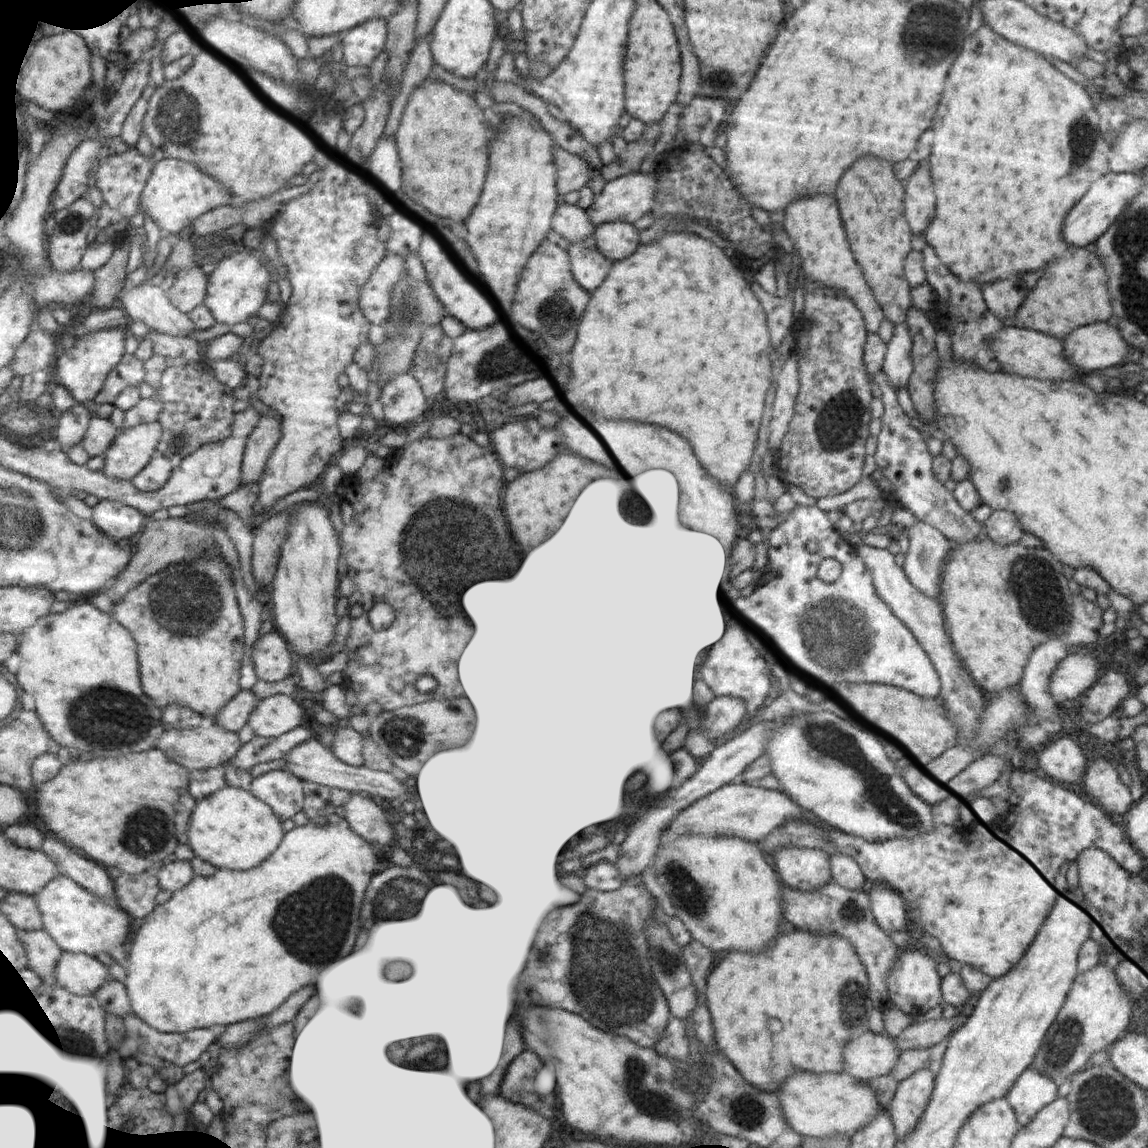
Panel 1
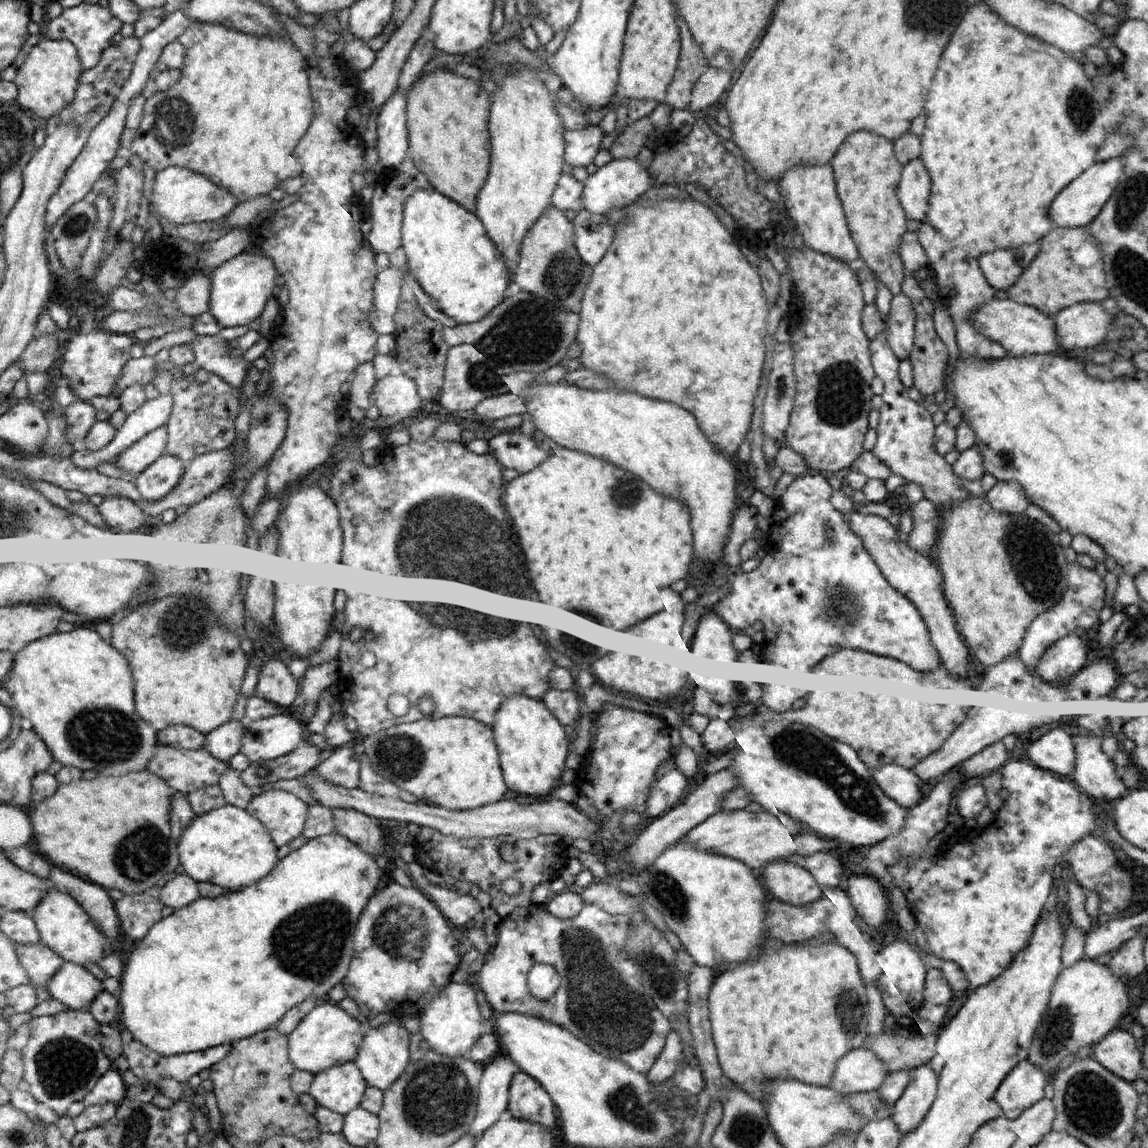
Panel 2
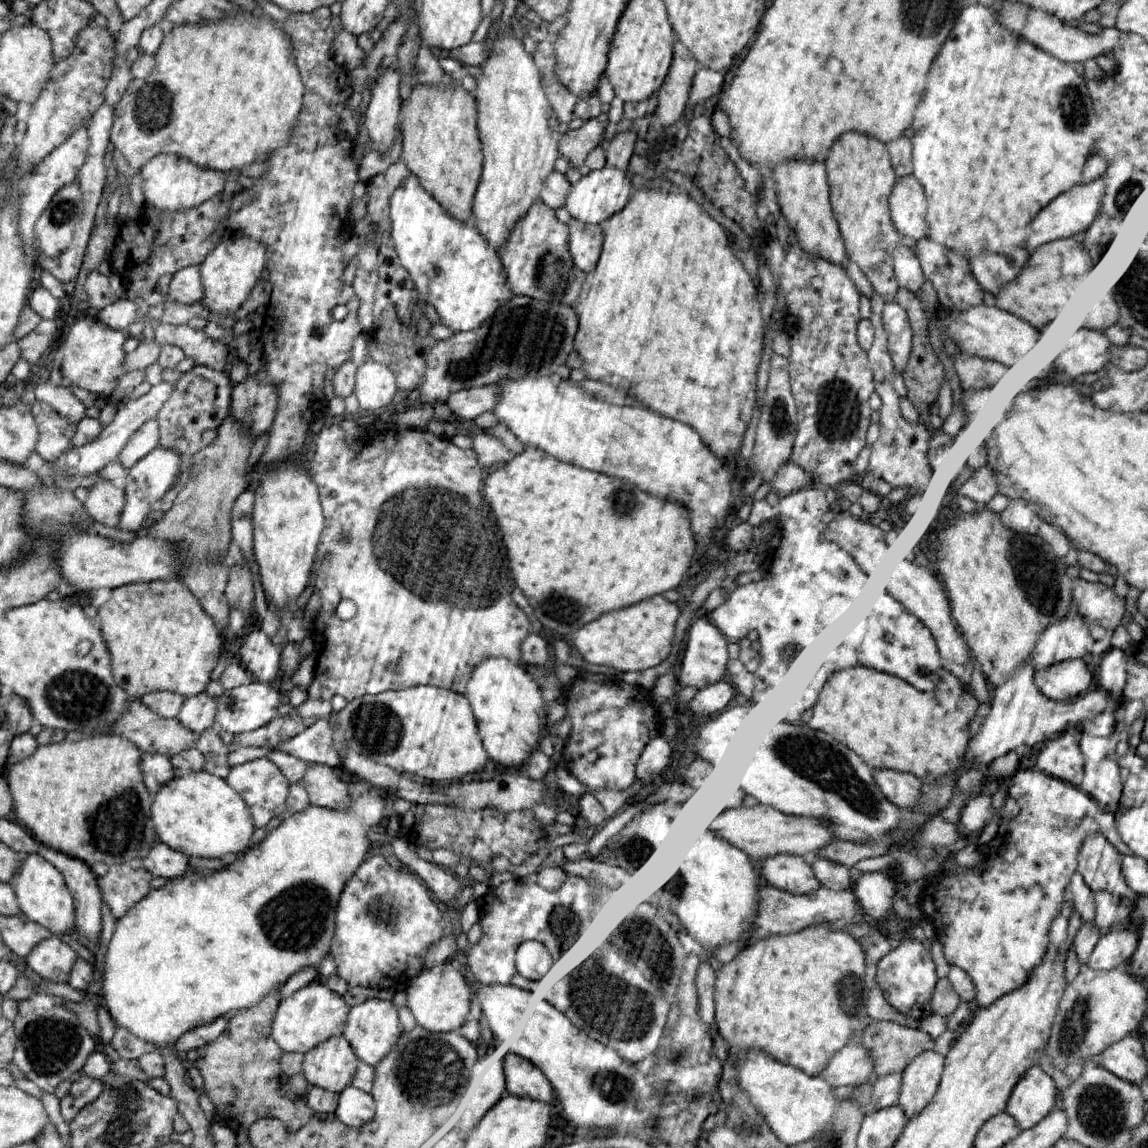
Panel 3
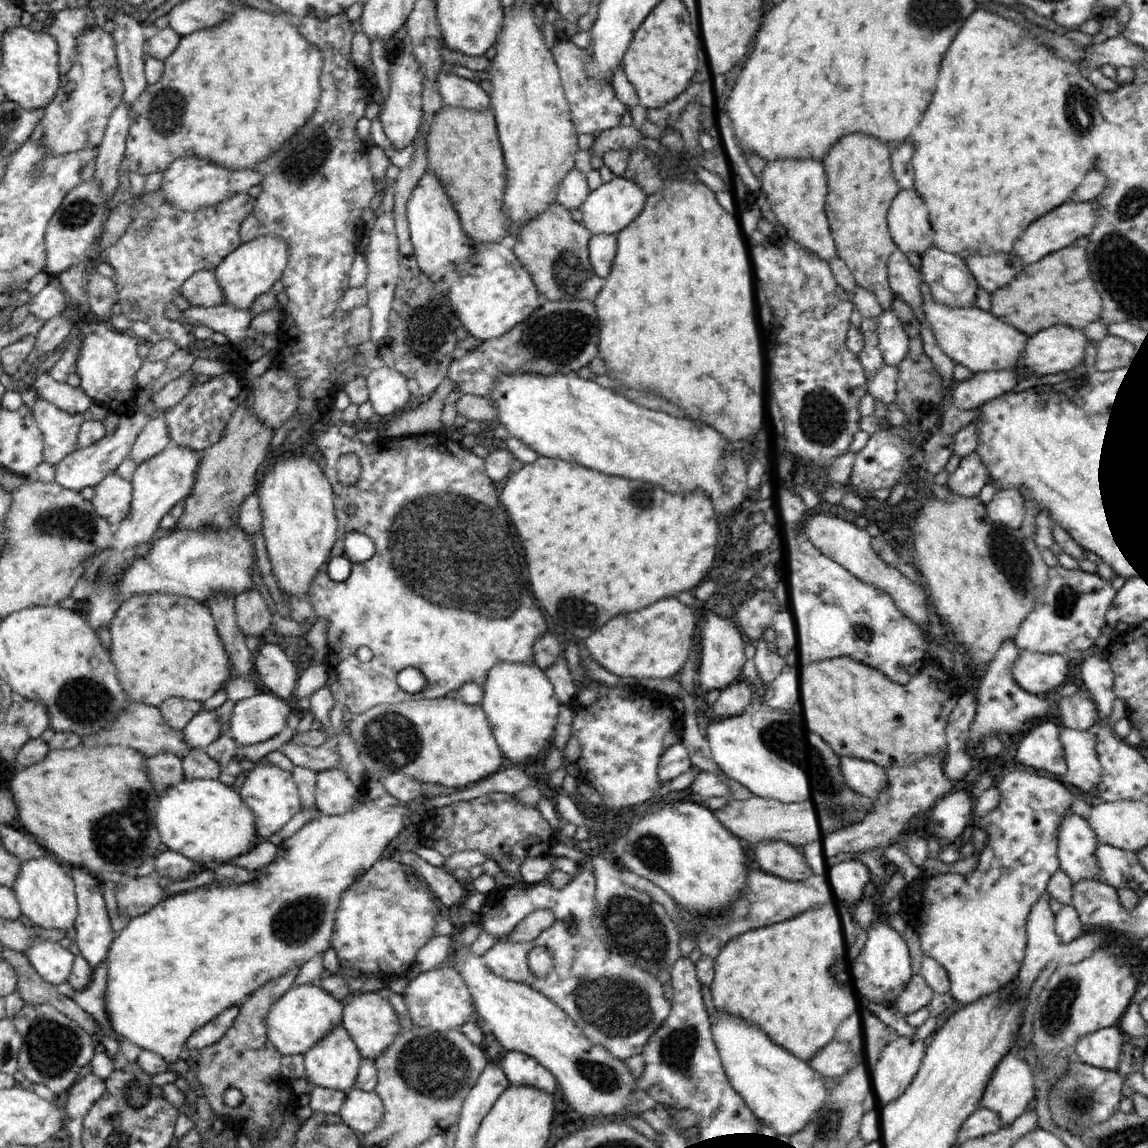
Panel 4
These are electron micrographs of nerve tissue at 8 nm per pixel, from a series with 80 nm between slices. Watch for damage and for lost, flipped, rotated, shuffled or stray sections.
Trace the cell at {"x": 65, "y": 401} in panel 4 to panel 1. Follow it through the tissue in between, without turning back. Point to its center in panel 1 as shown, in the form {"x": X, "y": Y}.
{"x": 72, "y": 426}

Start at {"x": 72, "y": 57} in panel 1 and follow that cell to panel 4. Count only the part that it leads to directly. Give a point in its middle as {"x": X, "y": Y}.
{"x": 30, "y": 75}

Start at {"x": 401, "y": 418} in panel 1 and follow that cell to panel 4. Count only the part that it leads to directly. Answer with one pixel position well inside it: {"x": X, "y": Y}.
{"x": 389, "y": 391}

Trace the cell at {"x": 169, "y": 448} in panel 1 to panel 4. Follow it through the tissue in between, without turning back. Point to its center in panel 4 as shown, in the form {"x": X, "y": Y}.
{"x": 198, "y": 423}

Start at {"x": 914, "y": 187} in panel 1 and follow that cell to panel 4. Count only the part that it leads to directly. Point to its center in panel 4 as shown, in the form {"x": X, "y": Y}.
{"x": 910, "y": 225}

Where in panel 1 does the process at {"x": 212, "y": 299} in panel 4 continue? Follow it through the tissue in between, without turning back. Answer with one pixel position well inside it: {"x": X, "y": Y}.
{"x": 188, "y": 293}

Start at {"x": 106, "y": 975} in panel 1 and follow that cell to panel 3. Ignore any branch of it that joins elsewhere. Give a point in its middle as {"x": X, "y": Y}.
{"x": 55, "y": 960}

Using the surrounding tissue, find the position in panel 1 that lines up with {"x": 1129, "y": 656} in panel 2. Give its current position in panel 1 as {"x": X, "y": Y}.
{"x": 1129, "y": 676}

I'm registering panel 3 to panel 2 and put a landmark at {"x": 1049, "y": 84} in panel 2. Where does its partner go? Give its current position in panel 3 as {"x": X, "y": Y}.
{"x": 1043, "y": 93}

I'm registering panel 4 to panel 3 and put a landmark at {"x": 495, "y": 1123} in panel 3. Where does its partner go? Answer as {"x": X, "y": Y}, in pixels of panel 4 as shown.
{"x": 497, "y": 1121}

